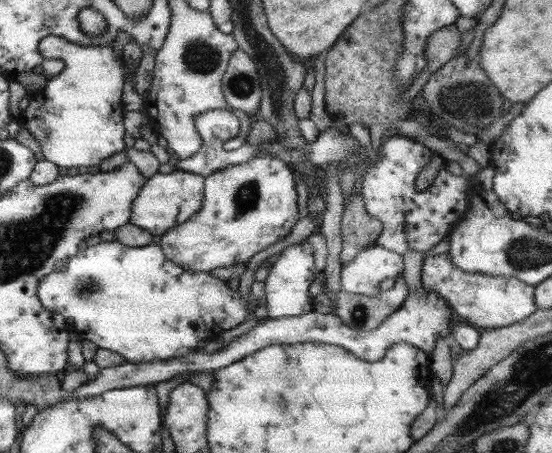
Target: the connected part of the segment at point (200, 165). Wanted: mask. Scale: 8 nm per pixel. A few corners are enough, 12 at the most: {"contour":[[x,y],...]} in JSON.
{"contour":[[221,109],[202,112],[193,122],[201,148],[179,159],[176,170],[206,177],[247,162],[262,145],[225,150],[240,120]]}

